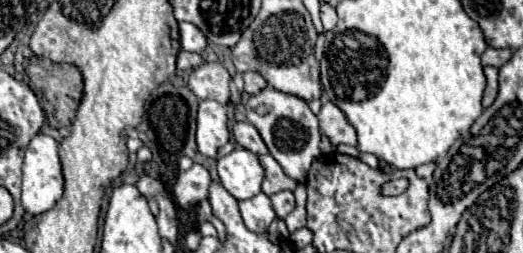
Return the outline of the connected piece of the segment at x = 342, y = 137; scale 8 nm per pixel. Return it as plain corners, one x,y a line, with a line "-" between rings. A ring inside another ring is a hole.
325,101
321,111
319,111
319,127
321,131
335,143
347,143
347,145
357,145
357,131
355,127
347,121
345,113
331,101

